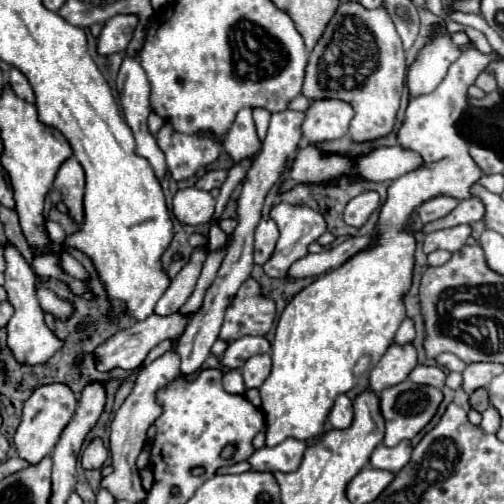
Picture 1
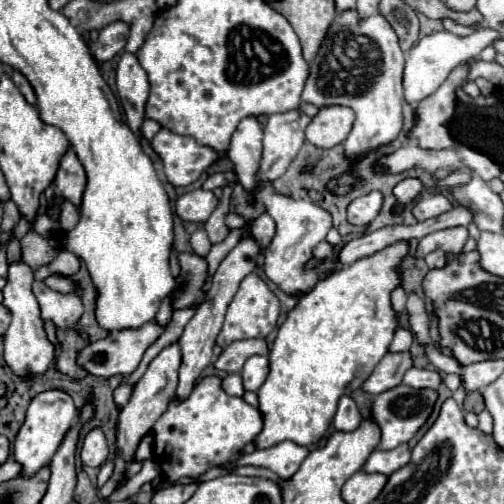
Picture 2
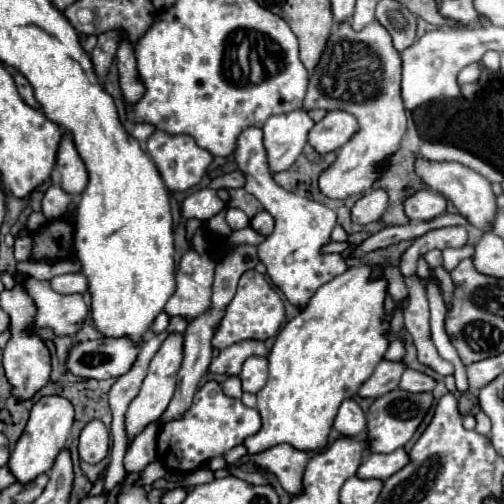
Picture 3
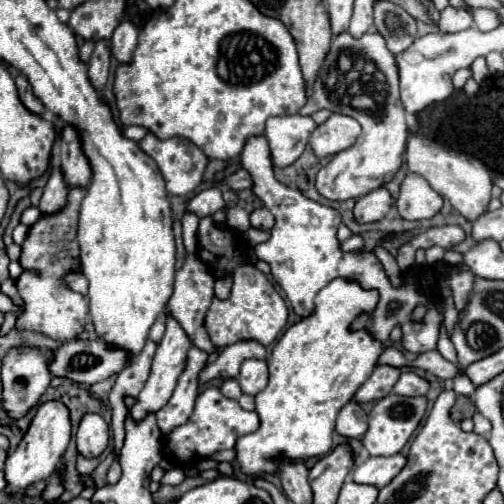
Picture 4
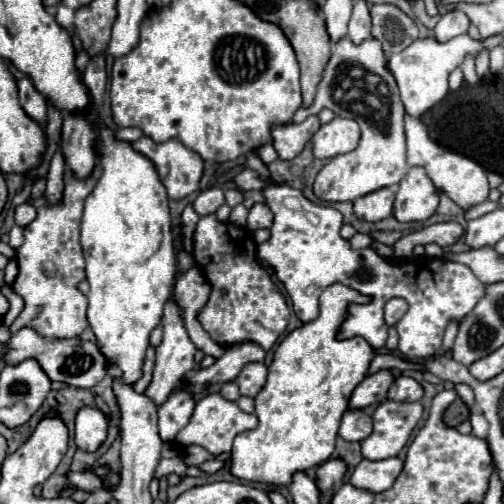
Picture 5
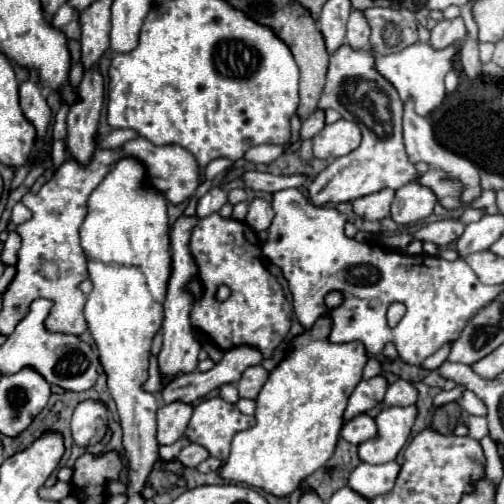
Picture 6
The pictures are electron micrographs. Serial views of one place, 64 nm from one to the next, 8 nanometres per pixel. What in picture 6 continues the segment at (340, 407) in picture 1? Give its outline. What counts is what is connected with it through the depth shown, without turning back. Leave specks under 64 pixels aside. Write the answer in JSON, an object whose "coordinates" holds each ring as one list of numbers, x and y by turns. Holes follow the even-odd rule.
{"coordinates":[[360,414,360,416,356,416,354,420,350,420,348,424,344,424,344,428,342,428,340,434,342,434,342,438,344,438,346,442,358,446,358,444,370,440,372,436,376,436,376,432,378,432,376,420,370,418,368,414]]}

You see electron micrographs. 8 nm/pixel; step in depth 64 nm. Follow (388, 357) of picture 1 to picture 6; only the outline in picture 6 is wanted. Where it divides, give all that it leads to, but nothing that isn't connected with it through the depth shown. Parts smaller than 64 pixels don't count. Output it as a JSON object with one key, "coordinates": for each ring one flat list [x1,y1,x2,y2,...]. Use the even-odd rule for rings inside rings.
{"coordinates":[[376,376,372,380,362,380,348,400,348,406,344,412,344,422,382,404,384,394,386,394,386,380,382,376]]}

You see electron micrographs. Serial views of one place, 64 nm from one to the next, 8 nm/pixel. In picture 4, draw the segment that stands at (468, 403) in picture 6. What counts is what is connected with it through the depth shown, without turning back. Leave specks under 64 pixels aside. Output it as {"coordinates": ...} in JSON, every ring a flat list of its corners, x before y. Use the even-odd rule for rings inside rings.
{"coordinates":[[460,374,460,376,454,378,454,392,456,394,464,394,466,398,472,398,474,396,474,390,476,390,476,386,468,380,468,376]]}

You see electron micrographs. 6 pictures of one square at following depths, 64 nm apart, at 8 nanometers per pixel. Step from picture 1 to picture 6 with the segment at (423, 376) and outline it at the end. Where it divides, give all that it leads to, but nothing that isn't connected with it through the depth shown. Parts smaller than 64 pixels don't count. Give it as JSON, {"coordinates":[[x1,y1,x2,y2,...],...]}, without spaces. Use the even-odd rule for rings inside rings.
{"coordinates":[[396,380,392,386,388,386,388,392,384,396,384,406,412,406,418,398,416,388,406,380]]}

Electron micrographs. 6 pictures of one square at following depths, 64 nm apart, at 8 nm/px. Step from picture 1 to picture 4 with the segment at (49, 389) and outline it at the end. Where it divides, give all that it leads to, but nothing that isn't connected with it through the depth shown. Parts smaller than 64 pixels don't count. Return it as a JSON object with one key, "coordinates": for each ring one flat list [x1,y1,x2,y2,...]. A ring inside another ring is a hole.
{"coordinates":[[46,402,38,408,26,436,22,438,20,446,8,456,4,466,6,478,6,492,12,498,24,498,26,488,38,480,48,480,54,468,58,468,66,448,70,442,70,414,62,402]]}

